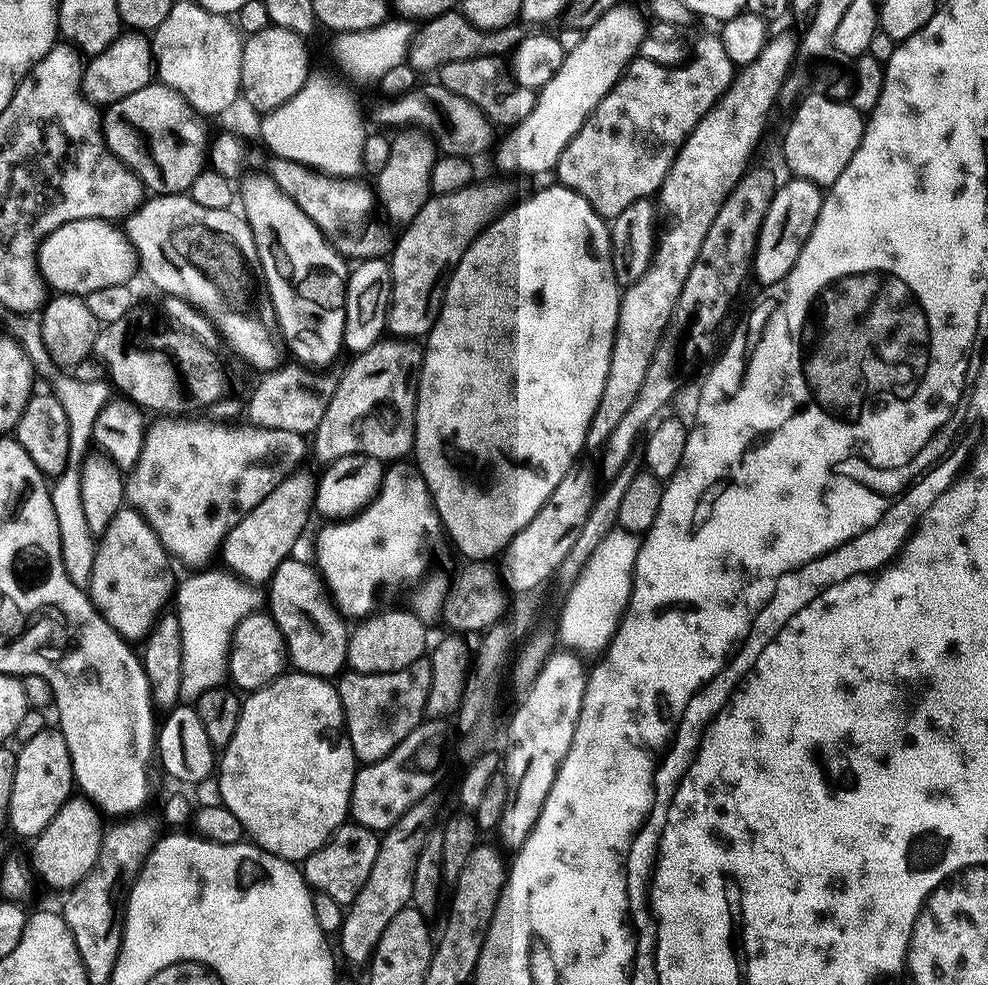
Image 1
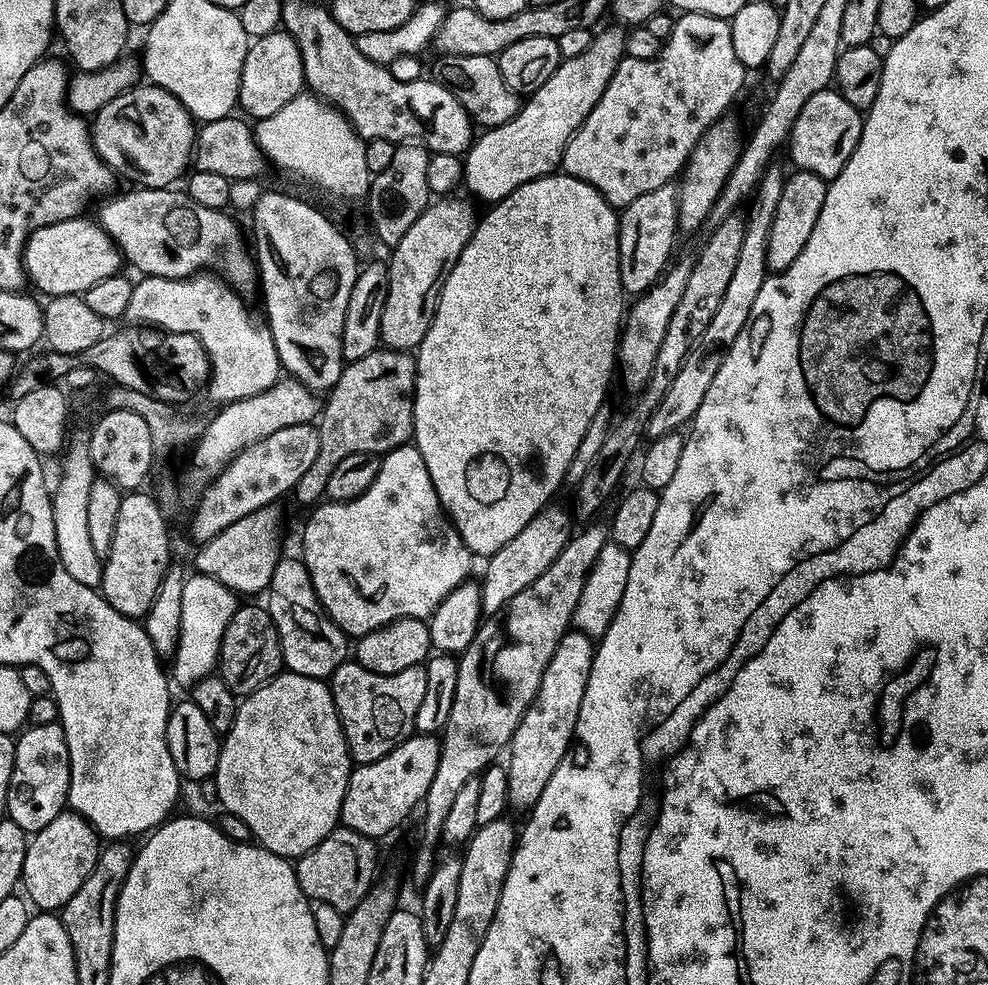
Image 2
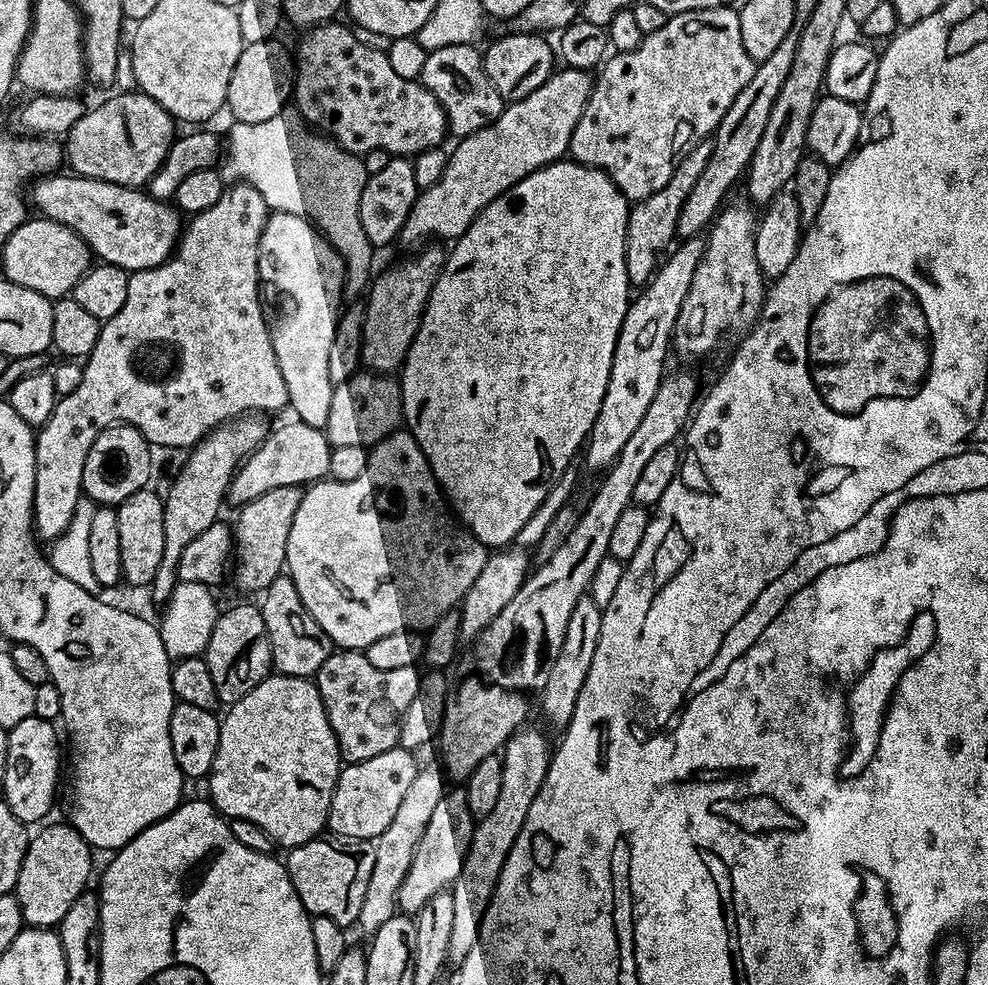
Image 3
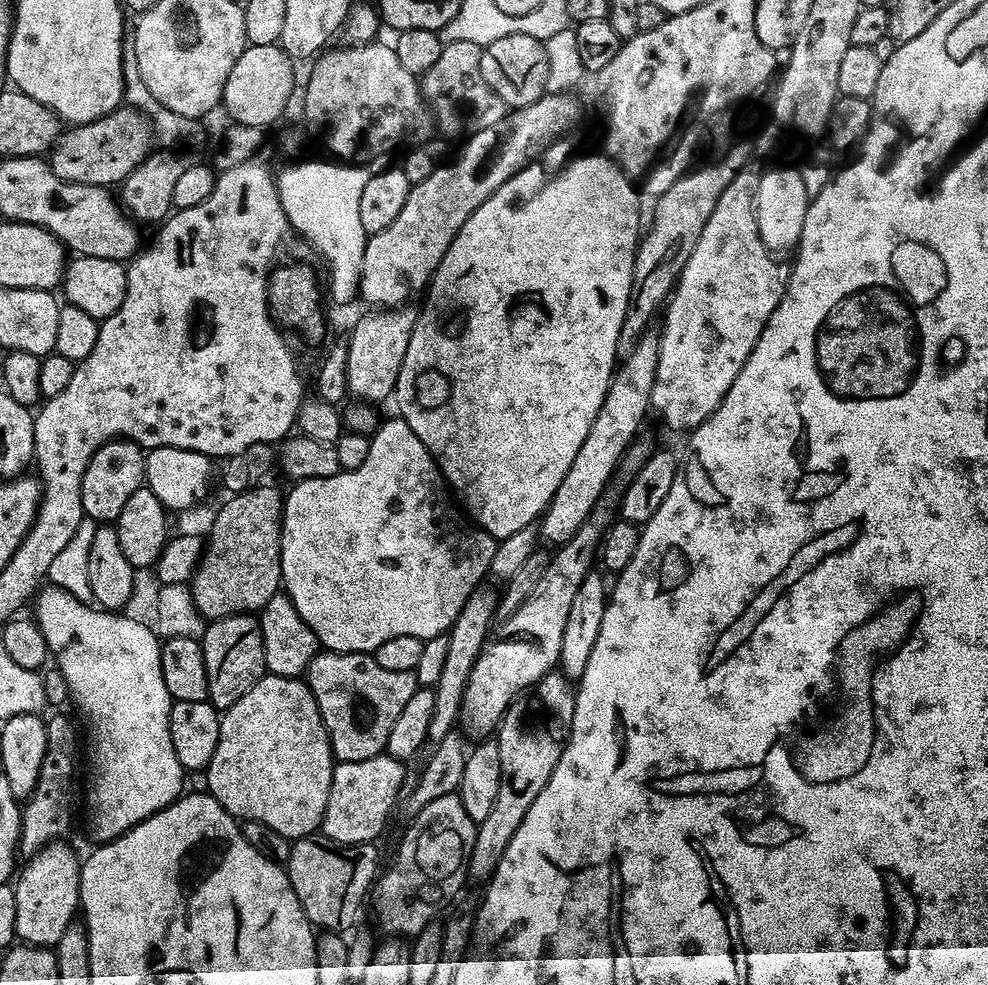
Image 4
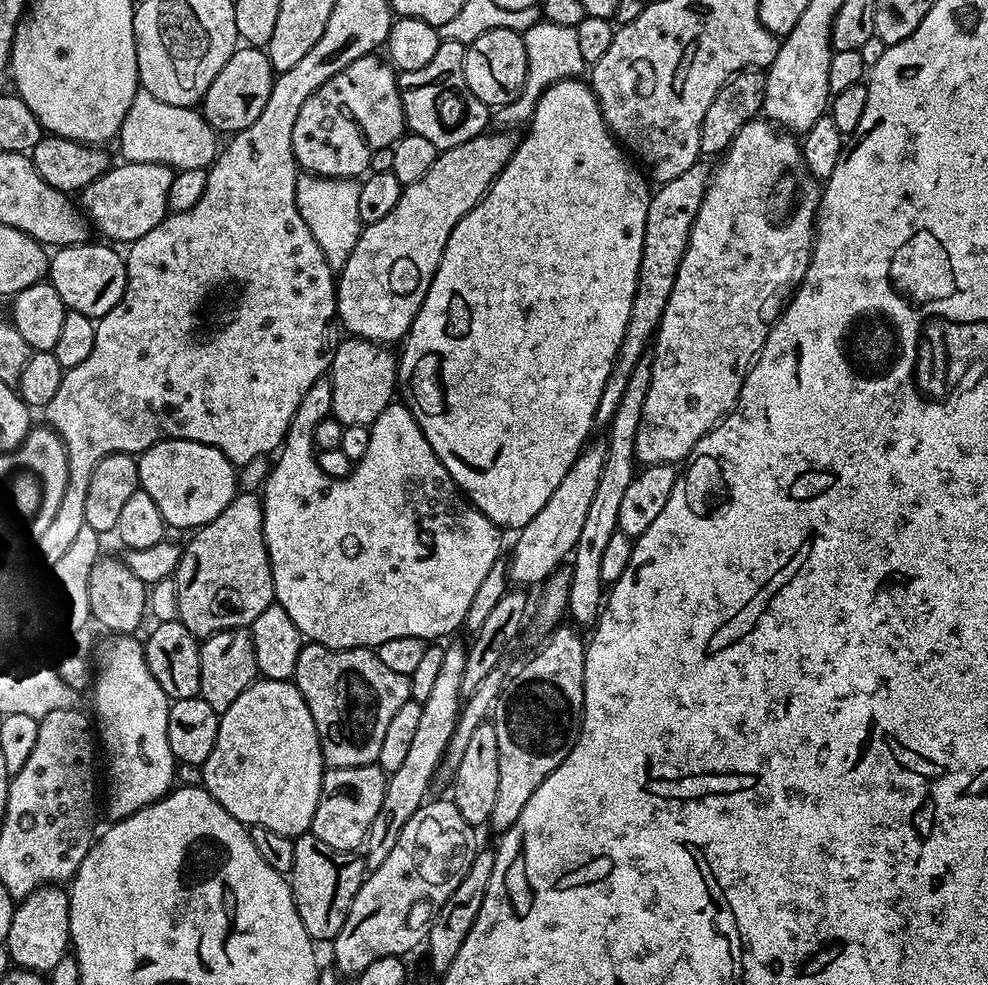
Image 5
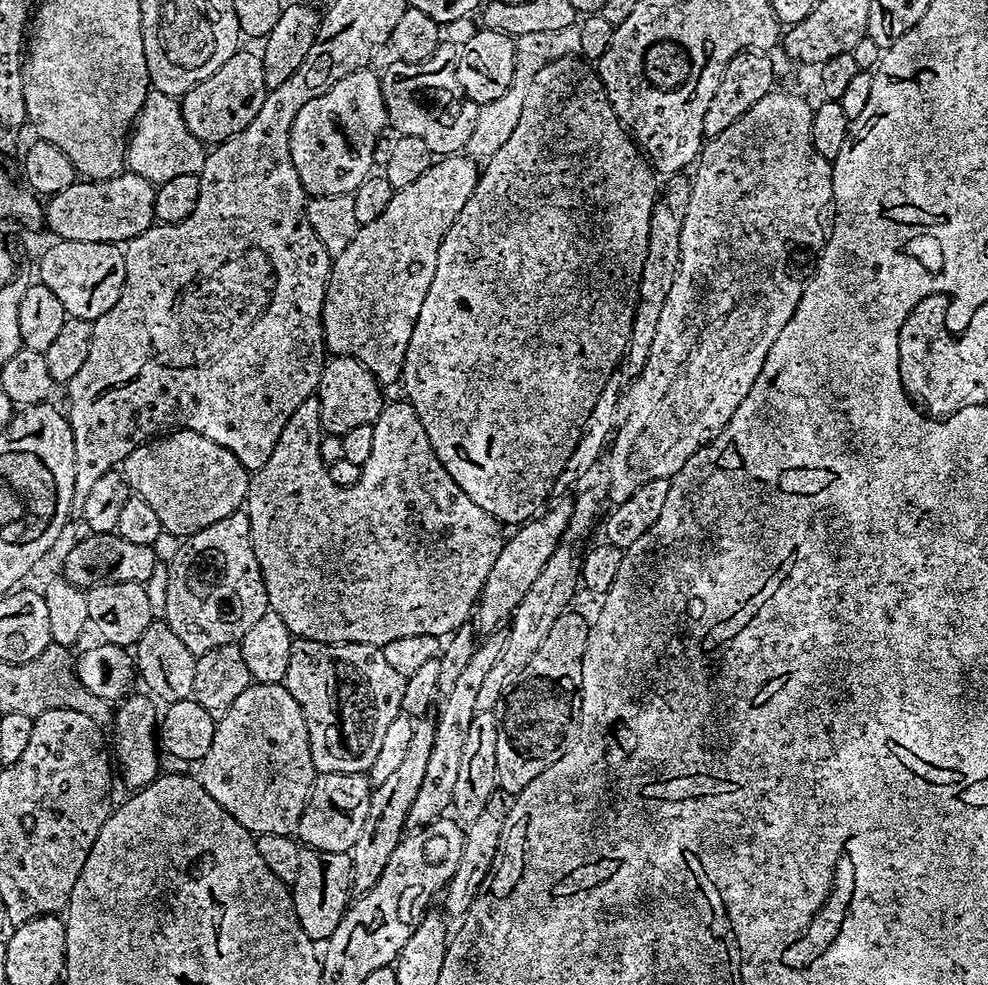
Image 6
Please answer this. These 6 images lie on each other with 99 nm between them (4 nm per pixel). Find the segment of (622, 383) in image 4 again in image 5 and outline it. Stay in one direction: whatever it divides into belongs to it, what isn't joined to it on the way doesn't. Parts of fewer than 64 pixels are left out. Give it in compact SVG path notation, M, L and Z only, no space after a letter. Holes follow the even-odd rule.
M589 443L580 452L580 456L570 466L566 478L558 482L554 494L550 494L550 502L530 518L526 527L519 529L516 545L512 548L512 561L508 564L508 576L513 585L543 585L544 581L561 567L576 551L578 537L582 535L582 526L586 523L586 514L590 510L590 501L598 490L598 478L602 478L602 464L606 462L607 443Z

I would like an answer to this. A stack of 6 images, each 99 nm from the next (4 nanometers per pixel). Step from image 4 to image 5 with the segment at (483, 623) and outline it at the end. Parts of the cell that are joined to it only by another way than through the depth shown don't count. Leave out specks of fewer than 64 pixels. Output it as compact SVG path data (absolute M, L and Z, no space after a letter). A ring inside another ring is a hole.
M463 643L447 645L444 648L442 671L434 681L429 696L422 701L422 719L418 721L410 751L402 761L402 766L398 766L398 770L394 770L388 776L382 806L378 809L374 822L370 822L368 836L362 845L364 863L369 869L382 866L382 862L386 862L390 850L394 850L394 845L398 842L398 834L402 834L402 826L406 826L406 822L410 822L410 818L414 818L414 814L429 799L428 787L433 787L436 768L440 765L440 759L443 758L446 746L456 729L456 719L460 716L462 674L466 671L467 657Z

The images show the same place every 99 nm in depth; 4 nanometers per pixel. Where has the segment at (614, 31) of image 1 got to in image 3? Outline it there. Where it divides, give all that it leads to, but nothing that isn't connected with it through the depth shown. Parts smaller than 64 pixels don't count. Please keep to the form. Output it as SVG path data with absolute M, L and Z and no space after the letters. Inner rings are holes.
M567 66L561 67L560 69L553 71L552 75L549 76L546 82L542 82L542 86L538 86L538 90L534 90L534 94L530 94L526 98L522 98L521 100L513 100L511 103L505 107L504 113L495 120L489 128L483 128L482 130L478 130L474 134L470 134L469 136L463 137L459 141L460 144L455 149L454 147L451 149L450 155L448 157L448 165L446 166L446 170L442 174L442 178L438 178L438 182L434 182L434 186L430 186L429 188L423 189L417 195L416 201L414 202L414 206L410 210L410 214L406 218L406 222L402 226L402 230L400 231L400 235L398 237L399 243L404 244L416 244L419 245L421 242L432 242L435 236L441 236L442 239L448 240L447 242L455 241L458 237L461 236L462 233L467 230L468 227L472 225L472 221L476 219L476 215L479 212L483 212L485 206L490 202L494 202L494 198L498 198L502 195L505 190L507 190L510 186L514 186L517 184L519 180L522 178L526 178L530 173L537 172L539 168L545 168L547 164L553 164L555 160L561 159L568 152L568 143L570 142L570 138L574 134L574 126L578 126L578 118L582 118L582 110L586 110L586 102L590 98L590 94L592 93L592 85L594 83L594 76L591 71L582 69L582 68L569 68Z

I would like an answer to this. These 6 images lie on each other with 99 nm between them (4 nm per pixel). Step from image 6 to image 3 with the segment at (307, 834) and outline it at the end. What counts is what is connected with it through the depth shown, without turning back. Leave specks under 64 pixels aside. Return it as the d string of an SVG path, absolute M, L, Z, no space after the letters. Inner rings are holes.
M397 746L386 750L386 754L374 754L374 758L369 760L345 763L340 769L340 777L330 802L327 831L333 836L375 841L376 836L382 830L386 830L386 826L390 826L390 821L394 819L394 813L402 803L402 797L406 795L406 789L414 782L418 760L412 756L415 755L409 749Z

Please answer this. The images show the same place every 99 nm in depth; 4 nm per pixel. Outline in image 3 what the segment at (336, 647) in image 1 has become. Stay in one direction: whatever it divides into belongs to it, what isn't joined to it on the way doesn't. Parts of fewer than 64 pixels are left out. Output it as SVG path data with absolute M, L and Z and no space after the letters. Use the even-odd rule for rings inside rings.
M282 574L278 578L274 578L274 582L270 582L270 586L263 593L262 599L264 599L262 611L266 630L272 643L273 669L282 676L315 677L316 672L322 666L322 662L326 662L326 658L332 655L334 645L332 639L322 630L322 626L318 626L318 622L314 622L314 618L306 610L306 606L302 606L302 598L298 598L298 590L294 586L291 576Z

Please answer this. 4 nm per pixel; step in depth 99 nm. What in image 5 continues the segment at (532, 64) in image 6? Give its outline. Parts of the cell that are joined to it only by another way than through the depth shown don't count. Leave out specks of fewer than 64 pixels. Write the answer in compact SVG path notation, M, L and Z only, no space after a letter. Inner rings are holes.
M540 19L537 24L530 26L522 34L526 46L526 86L522 86L522 94L514 98L507 106L495 113L496 120L501 129L512 130L515 124L527 125L532 119L532 112L536 104L542 98L542 94L550 86L554 86L563 80L574 80L583 77L586 72L586 65L578 46L578 34L576 29L570 26L554 26L554 22Z

